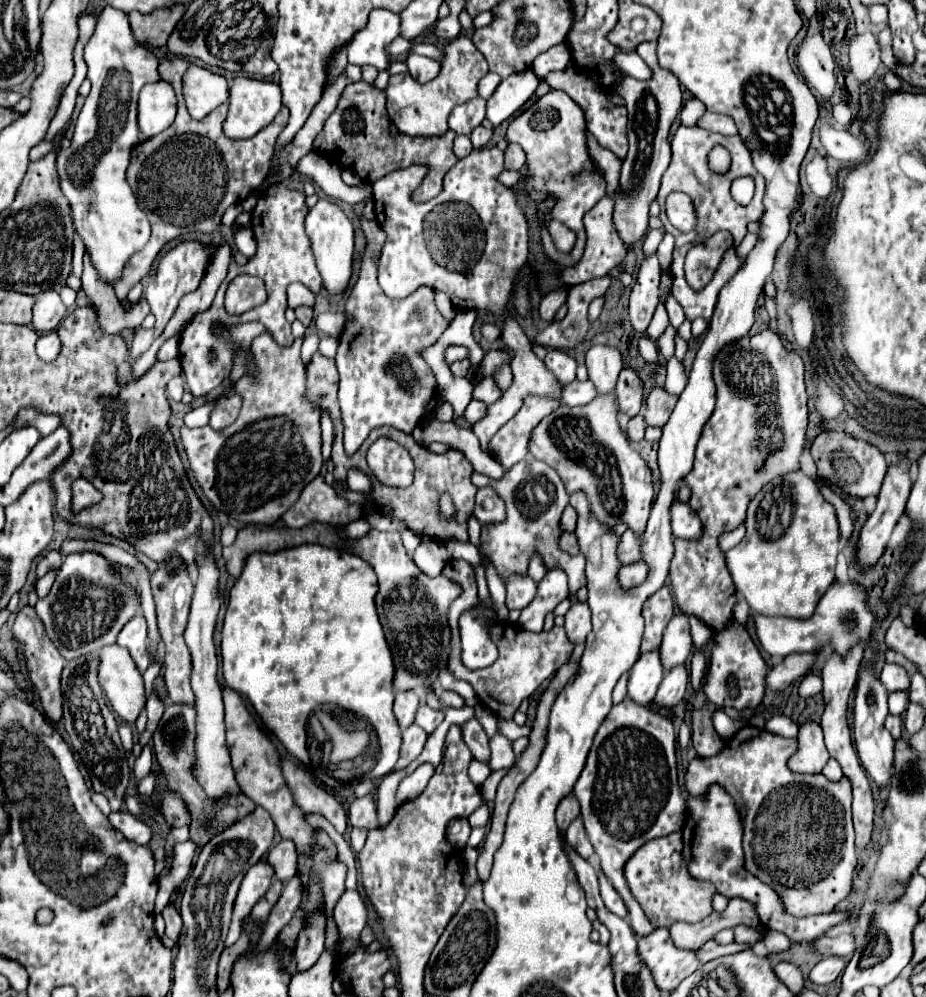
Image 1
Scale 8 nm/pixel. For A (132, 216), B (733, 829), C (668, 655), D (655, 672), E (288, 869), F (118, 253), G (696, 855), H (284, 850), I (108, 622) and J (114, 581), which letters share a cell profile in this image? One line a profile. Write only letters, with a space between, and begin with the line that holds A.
A F
B G
C
D
E H
I J

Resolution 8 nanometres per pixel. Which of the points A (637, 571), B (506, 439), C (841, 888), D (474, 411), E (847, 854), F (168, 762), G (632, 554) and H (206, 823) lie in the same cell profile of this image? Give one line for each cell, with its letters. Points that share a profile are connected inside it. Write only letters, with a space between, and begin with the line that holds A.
A
B
C E
D
F H
G

